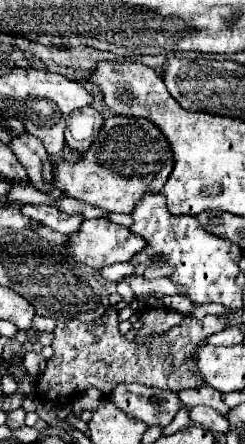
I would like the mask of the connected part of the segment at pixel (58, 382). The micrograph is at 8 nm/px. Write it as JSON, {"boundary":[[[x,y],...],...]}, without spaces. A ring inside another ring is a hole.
{"boundary":[[[108,306],[104,312],[104,322],[56,322],[54,328],[54,356],[48,360],[46,372],[36,378],[36,394],[48,400],[56,400],[58,394],[74,396],[76,392],[84,392],[88,386],[96,386],[102,394],[110,394],[114,384],[146,384],[152,388],[166,388],[166,390],[180,390],[180,388],[194,388],[204,384],[196,380],[194,372],[194,350],[206,342],[206,338],[214,332],[220,332],[228,326],[228,320],[222,316],[204,316],[194,318],[186,316],[172,332],[160,336],[160,340],[152,340],[152,344],[144,344],[144,348],[136,348],[134,342],[124,340],[118,330],[118,314],[114,306]]]}

